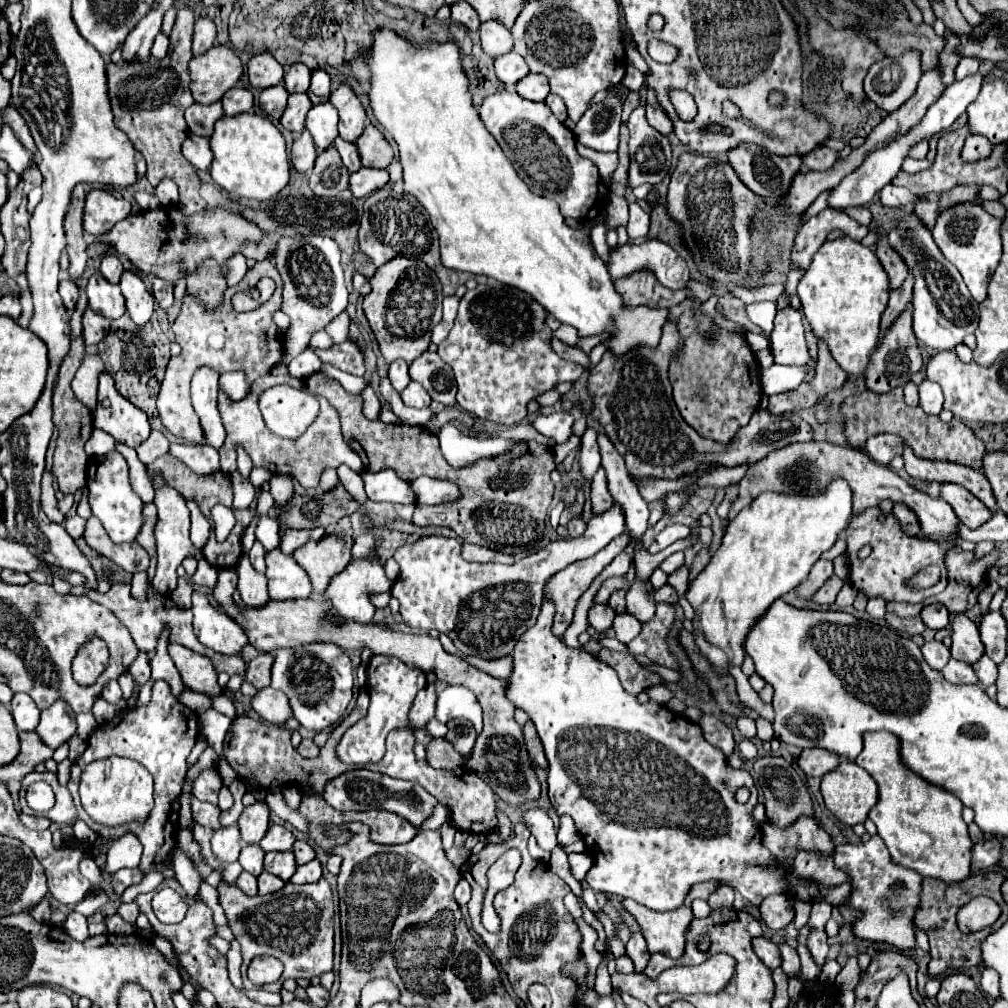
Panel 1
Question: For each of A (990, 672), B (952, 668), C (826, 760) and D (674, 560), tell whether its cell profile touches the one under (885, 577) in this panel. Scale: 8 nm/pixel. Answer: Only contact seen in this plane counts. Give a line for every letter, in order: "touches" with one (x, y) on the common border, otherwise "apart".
A: apart
B: apart
C: apart
D: apart

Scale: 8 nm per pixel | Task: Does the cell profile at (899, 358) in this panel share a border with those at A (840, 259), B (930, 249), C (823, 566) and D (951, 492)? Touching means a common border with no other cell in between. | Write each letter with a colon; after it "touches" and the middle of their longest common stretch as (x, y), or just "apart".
A: touches (870, 357)
B: touches (911, 322)
C: apart
D: apart

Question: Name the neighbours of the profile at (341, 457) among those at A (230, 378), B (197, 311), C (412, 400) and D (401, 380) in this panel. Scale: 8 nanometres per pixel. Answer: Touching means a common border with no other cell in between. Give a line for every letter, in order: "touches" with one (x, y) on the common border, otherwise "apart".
A: touches (234, 399)
B: touches (260, 377)
C: apart
D: apart

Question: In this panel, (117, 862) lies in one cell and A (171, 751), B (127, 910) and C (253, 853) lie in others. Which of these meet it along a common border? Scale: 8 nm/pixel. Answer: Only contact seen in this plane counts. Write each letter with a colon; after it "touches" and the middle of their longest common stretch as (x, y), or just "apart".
A: touches (136, 840)
B: apart
C: apart

